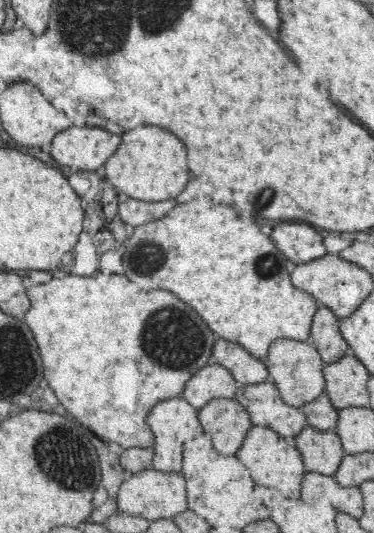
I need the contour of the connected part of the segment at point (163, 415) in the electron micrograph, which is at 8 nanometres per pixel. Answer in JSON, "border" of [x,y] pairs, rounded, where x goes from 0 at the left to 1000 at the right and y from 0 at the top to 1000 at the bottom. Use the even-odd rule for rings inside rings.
{"border":[[[489,745],[460,747],[417,756],[401,775],[390,779],[390,792],[401,807],[412,811],[412,854],[406,878],[430,886],[484,887],[487,865],[492,865],[492,835],[513,827],[513,820],[535,820],[540,799],[529,788],[529,769],[513,764]]]}

